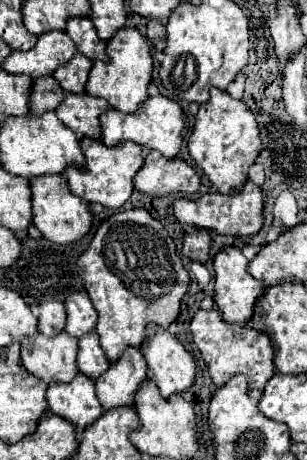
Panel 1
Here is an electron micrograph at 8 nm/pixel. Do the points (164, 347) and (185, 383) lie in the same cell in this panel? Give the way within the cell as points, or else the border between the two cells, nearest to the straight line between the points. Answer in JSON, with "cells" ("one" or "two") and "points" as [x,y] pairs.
{"cells":"one","points":[[167,362],[177,379]]}

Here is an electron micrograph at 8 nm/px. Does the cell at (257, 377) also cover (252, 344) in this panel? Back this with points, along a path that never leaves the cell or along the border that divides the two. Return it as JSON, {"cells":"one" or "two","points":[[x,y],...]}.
{"cells":"one","points":[[261,376],[264,351]]}

